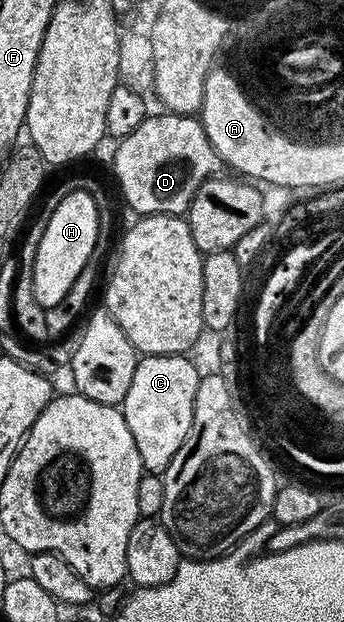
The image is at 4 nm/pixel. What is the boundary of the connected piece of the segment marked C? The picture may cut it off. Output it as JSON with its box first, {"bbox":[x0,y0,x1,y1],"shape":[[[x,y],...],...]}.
{"bbox":[120,355,199,473],"shape":[[[143,355],[139,359],[136,374],[132,374],[132,386],[128,386],[120,411],[124,422],[128,422],[128,430],[132,430],[136,450],[140,450],[140,462],[147,473],[165,472],[168,462],[176,458],[176,450],[184,446],[184,438],[188,438],[192,426],[199,379],[189,355]]]}

